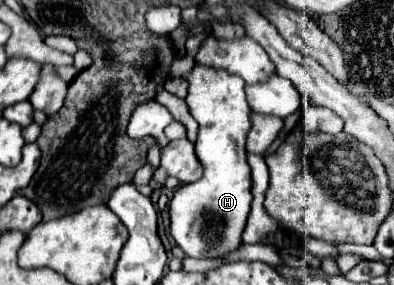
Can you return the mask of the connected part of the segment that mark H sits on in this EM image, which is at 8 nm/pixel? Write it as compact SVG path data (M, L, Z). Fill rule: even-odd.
M195 66L187 76L189 94L187 104L191 116L199 122L199 136L195 142L195 154L203 164L203 176L197 182L183 184L175 190L173 200L169 202L169 216L171 216L171 236L175 238L177 246L189 258L223 258L243 244L241 234L247 226L247 216L251 210L251 168L247 164L247 150L245 140L247 132L251 130L251 108L245 100L245 82L239 76L231 76L223 70L213 70L205 66Z

